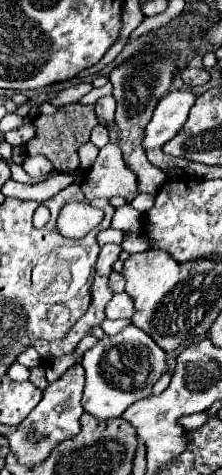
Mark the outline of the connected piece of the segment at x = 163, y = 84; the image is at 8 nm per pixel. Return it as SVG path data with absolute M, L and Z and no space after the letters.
M156 46L146 52L138 52L130 56L128 60L124 60L120 66L116 66L110 72L110 82L114 86L112 96L118 102L114 124L110 128L110 142L122 150L124 162L136 174L138 190L148 192L148 194L156 194L158 188L162 188L162 184L166 182L166 172L152 166L146 158L146 152L142 152L142 146L140 146L142 128L146 126L146 120L150 120L160 98L170 90L174 74L176 74L176 60L178 60L178 52Z

